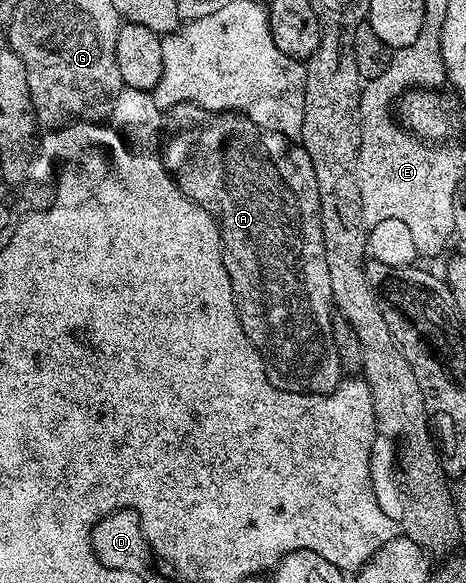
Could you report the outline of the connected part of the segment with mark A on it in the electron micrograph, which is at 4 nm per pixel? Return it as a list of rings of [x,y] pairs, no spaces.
[[[178,103],[166,108],[161,119],[161,154],[163,163],[176,185],[185,197],[192,199],[205,213],[215,218],[219,227],[219,242],[223,253],[225,273],[229,273],[229,281],[233,285],[235,308],[241,321],[241,329],[253,347],[259,350],[263,358],[263,366],[267,369],[267,381],[277,390],[284,393],[290,391],[310,391],[312,393],[330,393],[338,387],[344,378],[343,366],[339,364],[337,349],[333,345],[333,325],[331,317],[333,304],[329,289],[329,265],[325,265],[325,245],[321,233],[321,217],[319,216],[319,190],[317,177],[313,173],[313,161],[309,161],[309,153],[298,142],[276,131],[265,131],[253,121],[244,119],[242,115],[233,111],[210,111],[196,103]]]

